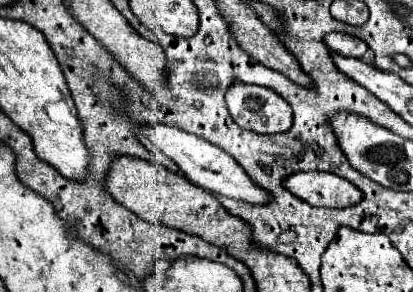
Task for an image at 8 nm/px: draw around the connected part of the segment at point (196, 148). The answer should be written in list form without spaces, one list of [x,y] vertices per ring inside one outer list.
[[[151,126],[151,128],[139,128],[137,130],[137,138],[141,140],[141,144],[145,144],[149,150],[153,152],[161,152],[167,158],[171,158],[181,172],[185,174],[187,180],[191,180],[195,186],[201,186],[203,190],[211,192],[211,194],[221,194],[221,196],[229,196],[235,200],[243,200],[249,204],[269,204],[269,200],[273,198],[269,190],[261,188],[243,168],[241,164],[229,156],[227,152],[223,152],[221,148],[209,144],[203,138],[197,138],[189,132],[181,132],[177,128],[169,128],[169,126]]]

